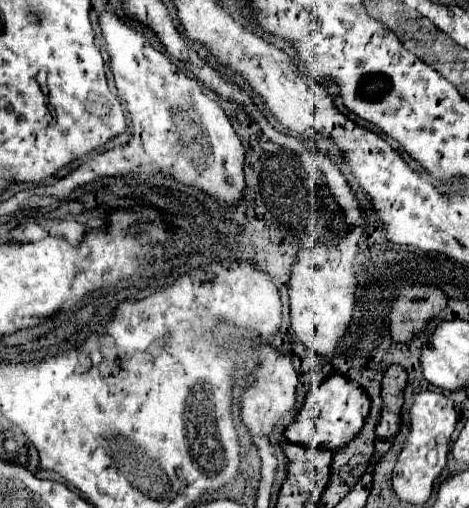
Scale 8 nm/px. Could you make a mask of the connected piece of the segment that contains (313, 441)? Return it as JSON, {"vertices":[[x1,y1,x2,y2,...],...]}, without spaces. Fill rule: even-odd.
{"vertices":[[334,373,328,375,318,387,308,391,302,407,298,409,296,419,290,425,286,425,284,437,292,443,306,443,306,447,336,451,356,437,356,433,364,425,368,411,370,411,370,401,366,393,362,393,360,385,356,385,342,373]]}

